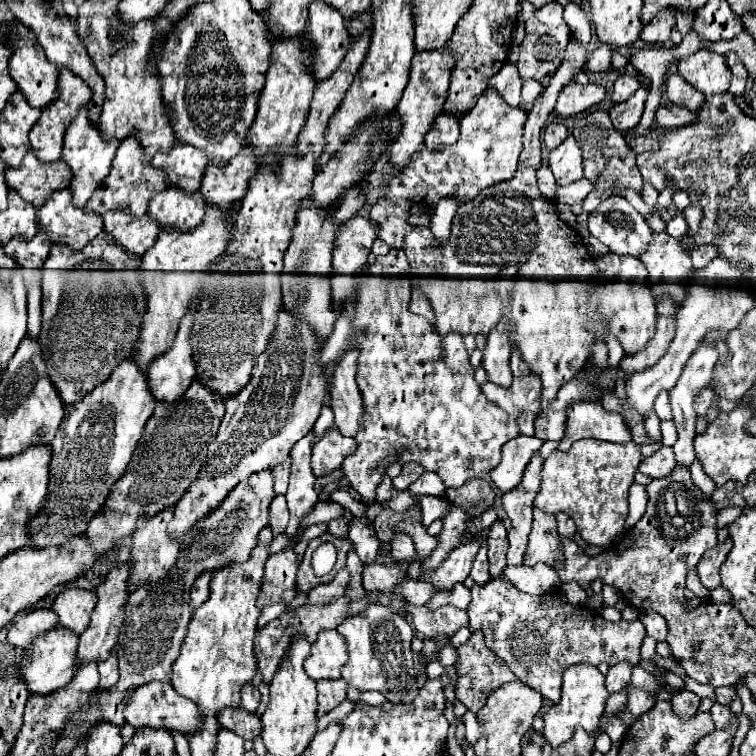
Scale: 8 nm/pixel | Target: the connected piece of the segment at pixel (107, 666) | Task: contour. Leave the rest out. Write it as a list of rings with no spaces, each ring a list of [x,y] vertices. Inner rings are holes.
[[[112,652],[108,660],[100,662],[98,670],[100,670],[100,688],[102,690],[112,688],[118,682],[118,656],[116,656],[116,652]]]

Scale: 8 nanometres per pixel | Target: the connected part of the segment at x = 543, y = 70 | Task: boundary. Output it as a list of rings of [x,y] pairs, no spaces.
[[[548,2],[540,6],[532,18],[526,20],[526,36],[520,44],[520,58],[518,58],[518,72],[522,80],[534,78],[542,80],[546,74],[556,72],[556,68],[562,64],[566,46],[570,42],[570,28],[562,18],[564,8],[558,2]]]

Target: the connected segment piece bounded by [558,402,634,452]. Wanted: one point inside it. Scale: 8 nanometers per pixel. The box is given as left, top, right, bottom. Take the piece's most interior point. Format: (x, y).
(585, 419)

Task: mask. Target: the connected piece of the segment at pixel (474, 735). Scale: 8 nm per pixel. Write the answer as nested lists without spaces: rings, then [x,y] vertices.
[[[466,711],[464,717],[465,736],[470,744],[475,744],[480,737],[480,728],[476,718],[476,714]]]

